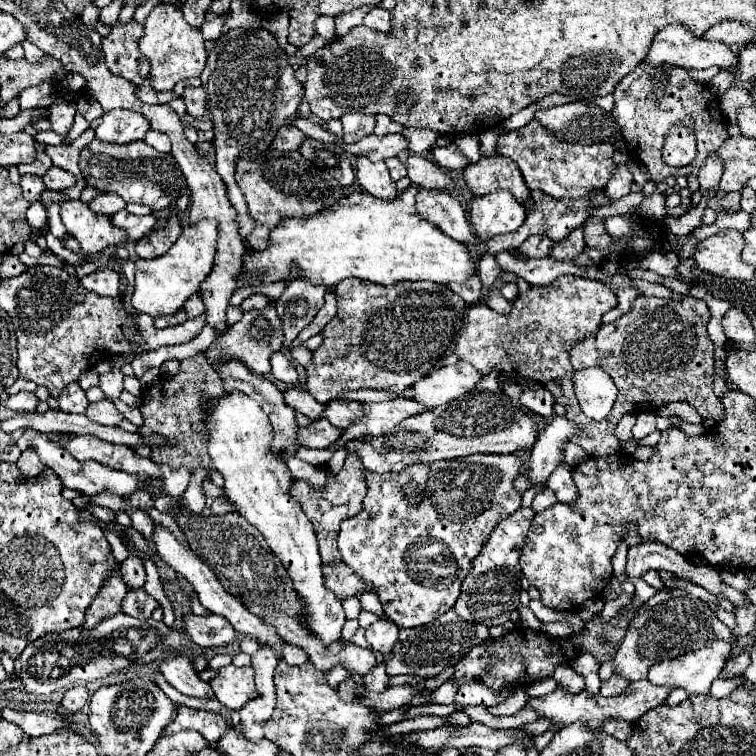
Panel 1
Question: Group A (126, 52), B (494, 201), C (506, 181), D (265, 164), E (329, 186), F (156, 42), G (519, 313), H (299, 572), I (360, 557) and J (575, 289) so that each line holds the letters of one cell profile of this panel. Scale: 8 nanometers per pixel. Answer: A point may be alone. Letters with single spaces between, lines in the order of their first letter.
A
B
C
D E
F
G J
H
I

